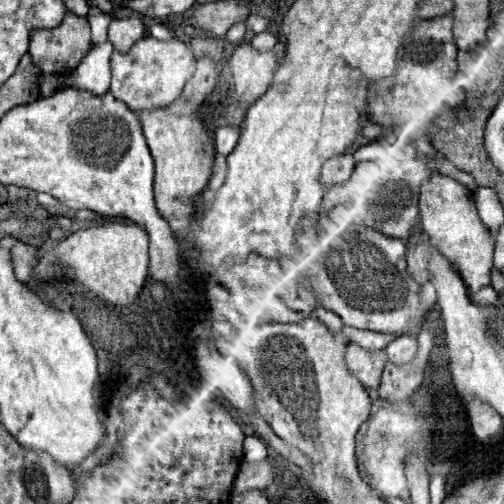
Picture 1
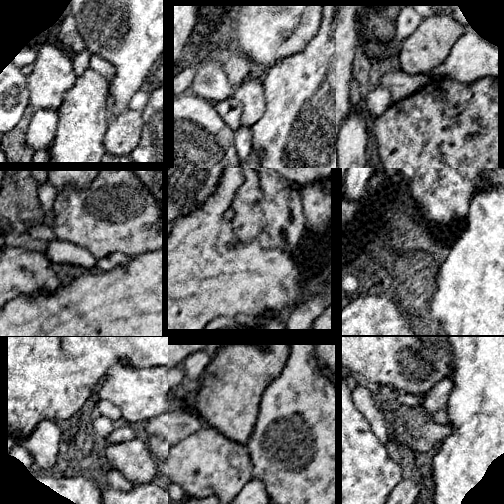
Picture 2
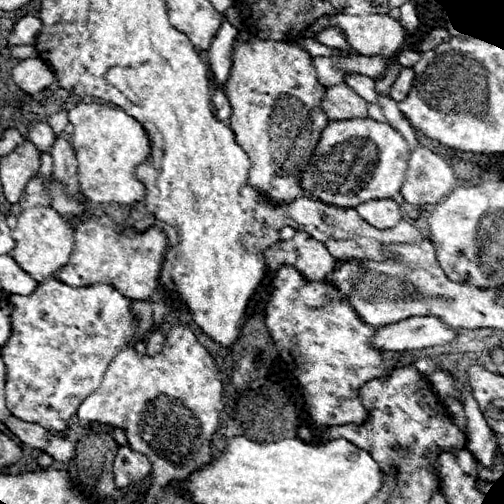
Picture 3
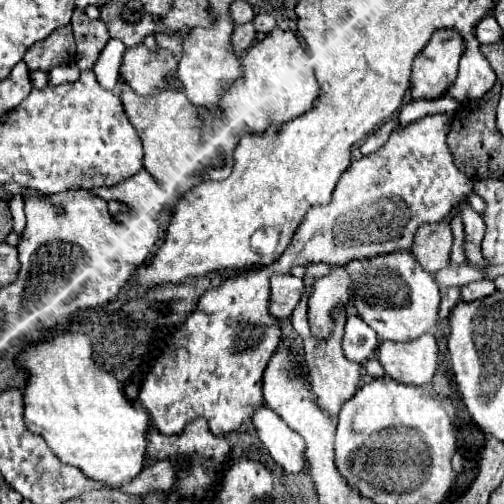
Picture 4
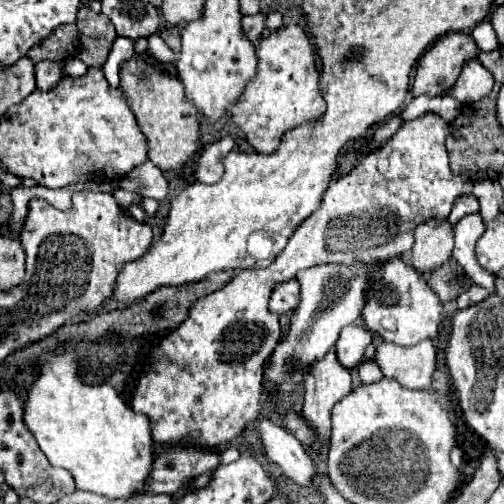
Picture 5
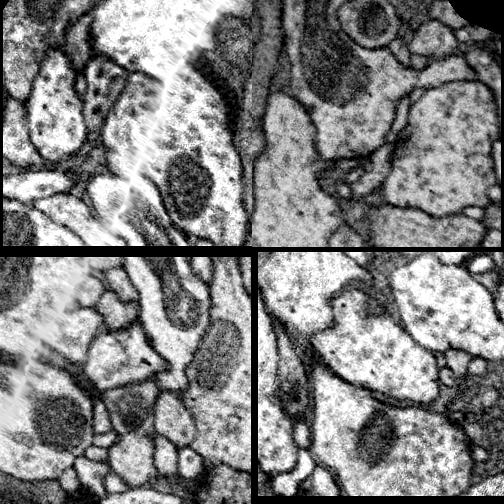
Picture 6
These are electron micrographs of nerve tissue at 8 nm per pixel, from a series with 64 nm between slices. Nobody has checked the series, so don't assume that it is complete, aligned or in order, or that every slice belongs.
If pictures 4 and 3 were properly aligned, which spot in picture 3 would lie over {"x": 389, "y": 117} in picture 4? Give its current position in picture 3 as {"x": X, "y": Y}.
{"x": 208, "y": 71}

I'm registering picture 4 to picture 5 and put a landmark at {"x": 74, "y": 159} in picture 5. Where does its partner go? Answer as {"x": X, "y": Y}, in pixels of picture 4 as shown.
{"x": 70, "y": 163}

